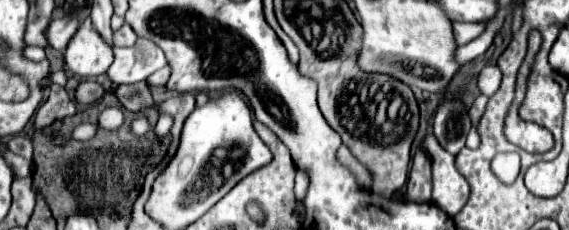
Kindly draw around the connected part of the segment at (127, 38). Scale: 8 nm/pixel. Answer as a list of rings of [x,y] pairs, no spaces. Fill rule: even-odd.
[[[124,24],[114,32],[114,46],[134,46],[136,38],[138,36],[134,34],[134,30],[128,24]]]

